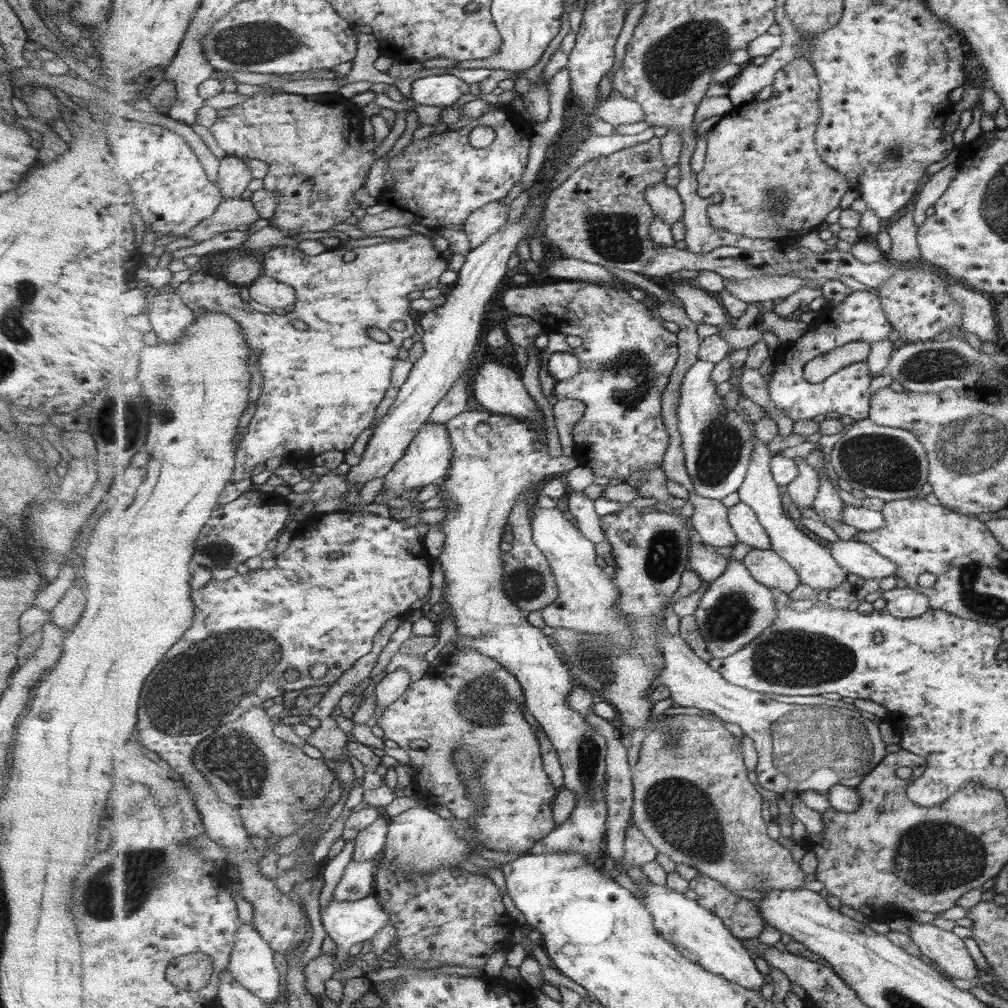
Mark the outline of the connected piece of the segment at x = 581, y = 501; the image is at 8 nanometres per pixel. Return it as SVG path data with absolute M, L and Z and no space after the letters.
M570 492L568 507L583 535L596 543L607 541L602 528L602 517L596 511L596 500L586 496L584 492Z

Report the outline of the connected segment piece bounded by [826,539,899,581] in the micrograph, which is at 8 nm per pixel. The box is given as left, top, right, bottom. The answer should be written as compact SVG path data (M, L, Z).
M839 540L839 542L828 543L832 556L839 565L849 573L862 577L863 579L877 581L881 578L897 576L899 565L891 563L891 560L877 553L875 548L855 540Z

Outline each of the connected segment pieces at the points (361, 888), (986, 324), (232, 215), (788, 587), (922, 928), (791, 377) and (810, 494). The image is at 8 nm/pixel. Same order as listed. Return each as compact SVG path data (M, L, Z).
M351 860L344 869L343 877L333 890L333 898L340 901L354 901L374 895L377 863L378 860L369 862Z
M961 283L949 285L949 293L960 306L962 306L962 326L965 331L973 332L980 340L997 342L999 340L1000 328L996 317L996 303L991 296L986 296L981 291L969 290Z
M226 198L219 205L218 211L207 220L203 220L190 232L186 238L198 242L205 242L215 238L221 232L237 230L243 224L253 224L261 218L255 203L239 198Z
M755 549L742 562L755 580L769 588L780 588L785 594L791 594L802 583L797 570L775 550Z
M913 921L908 928L910 938L919 946L921 953L937 962L945 973L959 980L980 982L975 960L963 939L953 931L937 928L932 922Z
M874 290L853 292L849 299L839 304L827 303L803 338L797 342L781 344L781 356L776 357L775 371L768 382L769 395L794 421L815 418L829 412L850 416L855 421L865 420L870 415L873 377L867 361L851 364L844 373L826 378L821 384L813 384L804 377L805 365L813 358L850 342L865 341L873 344L875 341L887 340L892 327L882 301Z
M796 457L796 463L799 474L787 487L788 494L795 505L800 508L813 509L822 480L820 480L819 472L807 464L807 460Z

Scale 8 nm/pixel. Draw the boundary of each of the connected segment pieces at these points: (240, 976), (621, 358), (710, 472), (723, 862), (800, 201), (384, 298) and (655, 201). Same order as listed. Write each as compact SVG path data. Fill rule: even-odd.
M242 923L237 931L237 940L233 947L230 960L230 970L233 978L243 984L245 988L255 993L263 1001L269 1003L279 1003L279 988L281 988L281 976L275 964L275 949L257 932L254 925Z
M551 279L540 286L522 285L507 289L502 297L501 308L507 308L509 314L529 316L529 318L540 322L549 333L575 335L580 336L584 340L583 344L572 352L577 358L580 358L582 371L569 380L555 381L553 388L553 394L556 395L557 399L567 400L568 398L573 398L575 400L582 400L586 404L585 414L583 414L581 420L575 423L572 432L578 448L577 457L581 465L592 468L596 476L606 476L609 479L619 478L622 481L629 478L635 471L653 470L654 468L662 467L662 462L671 440L669 432L667 432L667 427L665 426L665 421L663 420L663 393L670 384L674 368L676 367L680 355L680 348L678 345L678 333L671 332L671 330L667 330L667 328L663 326L664 318L659 316L659 313L653 314L644 301L635 300L635 298L627 292L627 288L620 287L619 285L602 285L587 281L553 281Z
M698 360L687 372L682 384L682 397L678 408L678 417L679 430L684 440L682 445L686 454L686 467L693 479L695 493L707 499L721 501L729 494L738 493L744 483L751 455L754 451L752 436L755 435L755 430L753 423L749 424L741 411L736 412L725 408L723 396L717 394L718 384L709 381L713 368L715 368L715 362Z
M705 715L665 716L660 722L644 738L638 761L632 766L633 824L645 833L659 853L669 855L676 863L694 867L699 874L718 880L734 892L803 888L808 874L801 870L801 862L795 860L789 848L767 834L767 822L761 814L763 796L749 780L741 739L722 722ZM665 723L672 724L674 736L666 738L666 732L662 730Z
M803 55L803 57L795 59L793 63L784 66L782 71L776 76L774 88L779 92L777 96L764 95L759 100L736 106L729 114L722 117L715 128L712 128L708 132L706 136L708 142L706 161L702 170L698 172L698 195L712 200L707 207L707 212L711 224L715 228L723 228L736 235L749 238L779 239L781 241L789 239L796 240L799 236L803 236L803 234L807 234L807 232L816 229L819 224L827 222L829 214L839 207L843 196L852 189L852 184L842 172L839 172L839 169L827 164L818 152L817 142L815 141L816 134L818 134L820 116L822 116L822 108L819 102L819 99L822 97L819 96L821 95L821 86L818 73L813 66L813 61Z
M419 233L392 238L389 243L356 247L353 251L356 257L350 262L345 262L343 254L346 250L341 248L327 249L314 256L303 254L297 247L277 246L267 251L264 256L264 274L296 290L296 303L285 315L256 312L241 300L239 286L231 285L224 279L213 278L200 270L194 271L187 282L176 288L177 296L198 315L224 312L238 320L246 332L252 354L261 354L258 363L264 386L256 401L257 410L247 427L248 431L238 441L238 466L219 504L234 502L249 490L257 464L267 464L279 456L285 456L285 460L292 464L299 458L309 463L314 456L329 450L345 453L357 442L357 436L361 436L373 424L377 409L391 386L399 350L407 338L417 335L415 324L418 324L418 319L409 314L411 302L420 291L440 287L440 278L448 265L431 239ZM299 320L307 322L308 328L299 330ZM369 328L379 328L390 337L390 341L383 343L373 340L369 336Z
M666 181L652 184L646 190L646 201L652 206L657 217L663 217L670 225L683 220L686 205L677 188Z

